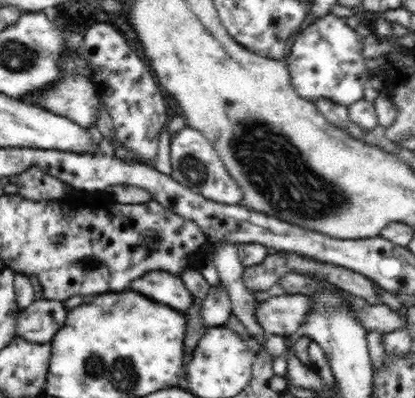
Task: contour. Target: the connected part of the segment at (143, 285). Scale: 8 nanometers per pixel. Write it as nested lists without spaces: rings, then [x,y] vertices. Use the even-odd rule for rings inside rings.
[[[165,270],[148,271],[140,278],[132,279],[129,288],[182,314],[188,310],[194,298],[179,276]]]

